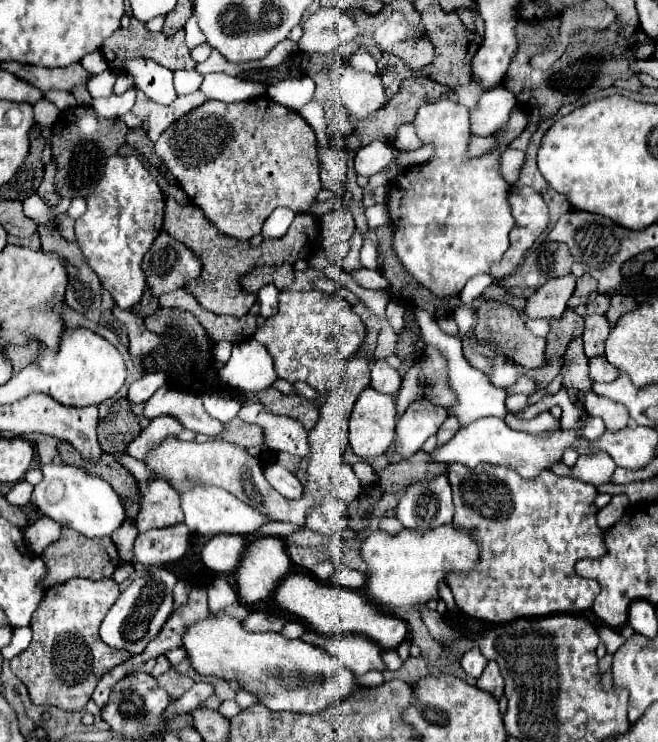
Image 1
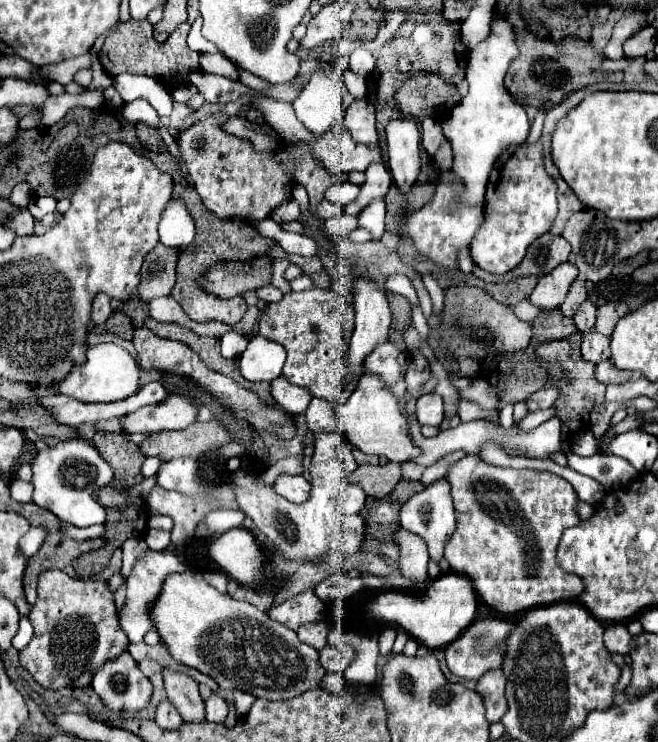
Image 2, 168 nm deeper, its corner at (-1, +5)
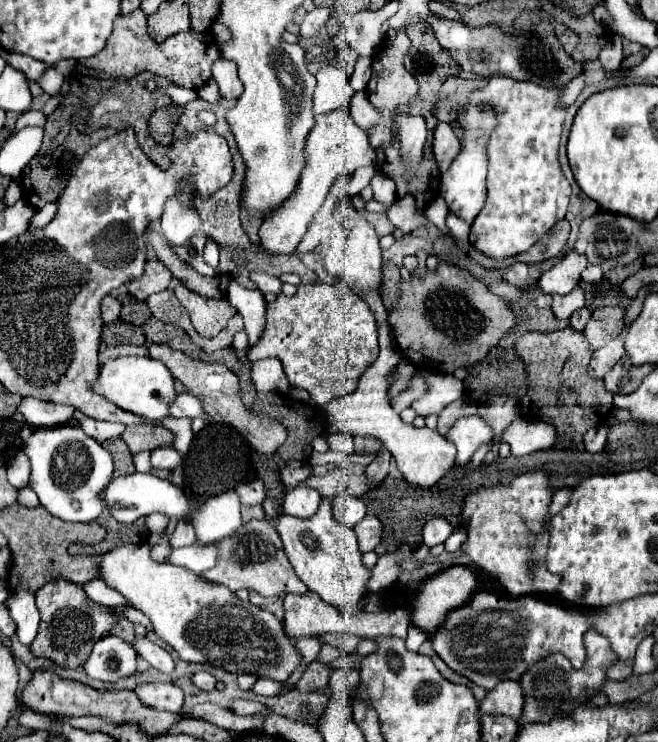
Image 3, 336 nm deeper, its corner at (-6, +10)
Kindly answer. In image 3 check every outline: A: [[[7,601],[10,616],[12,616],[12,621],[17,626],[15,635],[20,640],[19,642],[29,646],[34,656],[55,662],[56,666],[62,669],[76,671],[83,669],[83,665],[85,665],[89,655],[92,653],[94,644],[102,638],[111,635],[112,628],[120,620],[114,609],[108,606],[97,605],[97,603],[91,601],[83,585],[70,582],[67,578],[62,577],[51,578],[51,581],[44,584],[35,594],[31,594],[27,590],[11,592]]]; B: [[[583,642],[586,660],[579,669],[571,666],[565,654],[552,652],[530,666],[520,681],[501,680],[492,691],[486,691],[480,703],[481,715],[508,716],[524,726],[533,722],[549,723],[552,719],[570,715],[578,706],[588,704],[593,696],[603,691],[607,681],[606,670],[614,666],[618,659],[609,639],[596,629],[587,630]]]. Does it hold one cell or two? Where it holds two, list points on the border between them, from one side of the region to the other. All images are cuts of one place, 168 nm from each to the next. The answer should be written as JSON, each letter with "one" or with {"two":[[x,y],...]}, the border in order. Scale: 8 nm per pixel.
{"A":{"two":[[35,594],[32,599],[38,610],[40,621],[35,636],[29,645]]},"B":{"two":[[519,681],[523,703],[517,721]]}}

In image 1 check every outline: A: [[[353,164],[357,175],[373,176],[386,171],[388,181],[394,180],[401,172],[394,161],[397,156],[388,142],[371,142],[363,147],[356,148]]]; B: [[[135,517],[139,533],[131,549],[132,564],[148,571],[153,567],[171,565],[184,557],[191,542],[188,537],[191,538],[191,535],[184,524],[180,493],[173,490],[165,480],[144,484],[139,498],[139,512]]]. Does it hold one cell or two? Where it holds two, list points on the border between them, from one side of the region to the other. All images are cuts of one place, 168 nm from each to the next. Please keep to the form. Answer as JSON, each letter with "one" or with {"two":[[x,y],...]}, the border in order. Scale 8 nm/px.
{"A":"one","B":{"two":[[183,522],[161,527],[139,532]]}}

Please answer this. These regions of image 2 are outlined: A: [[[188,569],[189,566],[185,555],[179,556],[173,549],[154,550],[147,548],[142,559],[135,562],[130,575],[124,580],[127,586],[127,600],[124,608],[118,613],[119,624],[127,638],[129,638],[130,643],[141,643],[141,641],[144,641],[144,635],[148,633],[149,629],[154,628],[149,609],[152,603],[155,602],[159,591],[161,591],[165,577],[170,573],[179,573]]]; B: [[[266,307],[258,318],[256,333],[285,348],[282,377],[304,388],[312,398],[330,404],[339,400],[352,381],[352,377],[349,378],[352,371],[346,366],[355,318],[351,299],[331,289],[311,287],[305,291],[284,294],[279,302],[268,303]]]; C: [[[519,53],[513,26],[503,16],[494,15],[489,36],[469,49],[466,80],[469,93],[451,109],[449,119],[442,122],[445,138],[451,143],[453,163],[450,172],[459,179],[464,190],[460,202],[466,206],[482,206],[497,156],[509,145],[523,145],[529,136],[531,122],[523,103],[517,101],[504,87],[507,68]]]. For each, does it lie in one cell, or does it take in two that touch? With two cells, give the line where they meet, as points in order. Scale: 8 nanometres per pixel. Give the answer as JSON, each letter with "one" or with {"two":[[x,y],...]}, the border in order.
{"A":"one","B":"one","C":"one"}

